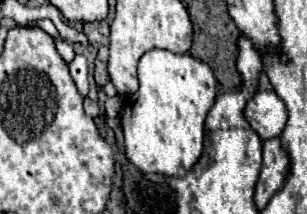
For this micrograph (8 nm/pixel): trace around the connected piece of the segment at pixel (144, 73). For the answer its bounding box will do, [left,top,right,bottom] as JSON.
[121,48,217,176]

